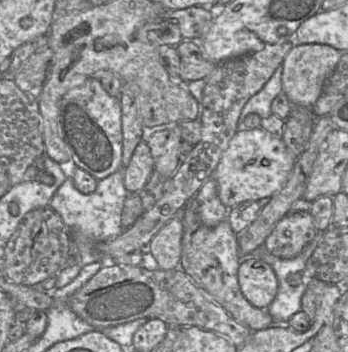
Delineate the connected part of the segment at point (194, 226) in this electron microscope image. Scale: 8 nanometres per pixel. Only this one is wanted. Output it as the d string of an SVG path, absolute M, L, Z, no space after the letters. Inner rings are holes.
M189 205L183 208L182 220L183 238L179 268L238 323L248 327L251 331L264 330L272 326L274 321L267 309L259 309L253 306L241 292L238 282L238 269L243 259L241 259L239 251L239 235L234 233L228 221L224 220L212 228L206 227Z

